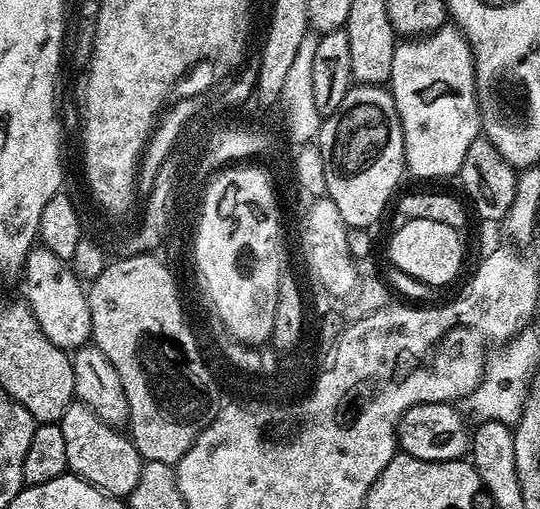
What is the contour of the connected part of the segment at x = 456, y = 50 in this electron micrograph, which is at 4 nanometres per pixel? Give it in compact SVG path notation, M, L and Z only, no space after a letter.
M448 24L421 38L400 41L393 52L389 89L401 116L406 173L415 178L458 175L469 144L481 134L475 61L463 33Z

